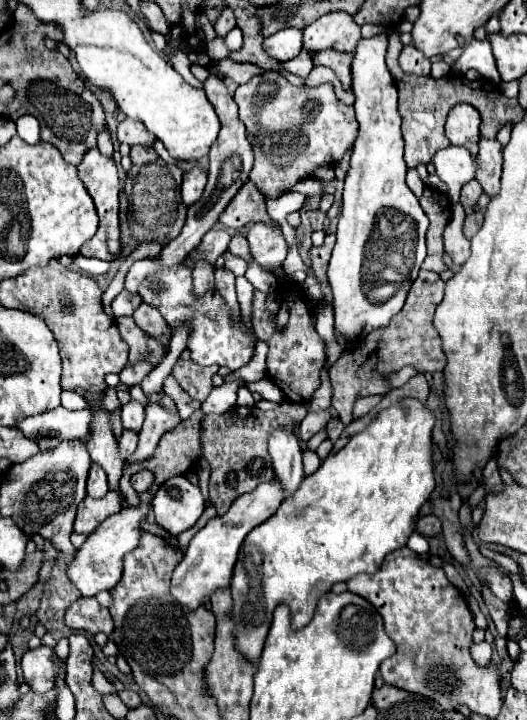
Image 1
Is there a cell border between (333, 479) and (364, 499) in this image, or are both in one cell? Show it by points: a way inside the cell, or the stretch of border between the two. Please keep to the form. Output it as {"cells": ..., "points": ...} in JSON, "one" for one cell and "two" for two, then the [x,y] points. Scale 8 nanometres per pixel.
{"cells":"one","points":[[363,489]]}

